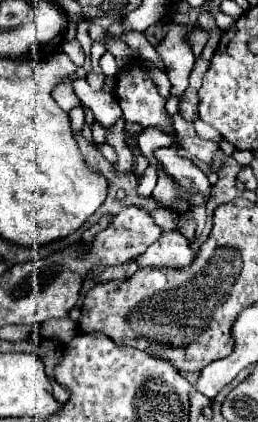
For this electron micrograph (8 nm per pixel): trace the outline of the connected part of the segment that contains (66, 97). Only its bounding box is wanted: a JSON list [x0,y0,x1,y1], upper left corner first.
[52,82,78,112]

